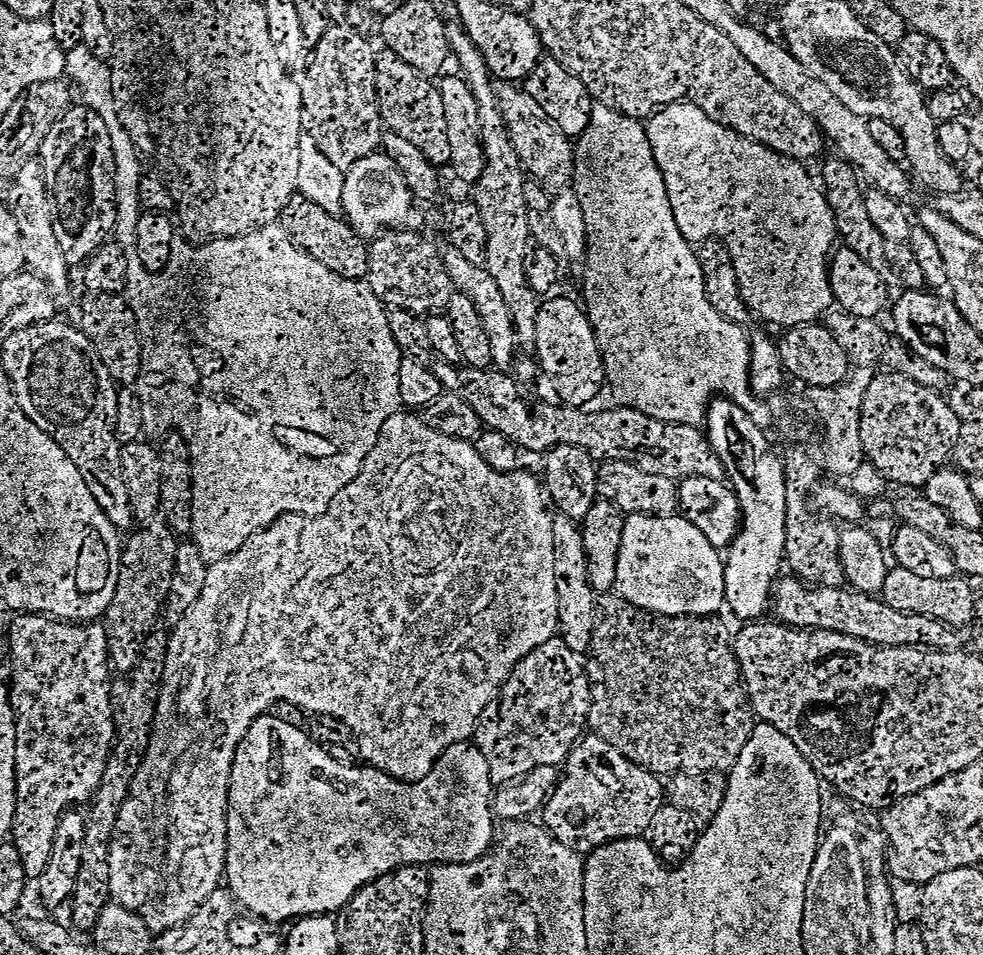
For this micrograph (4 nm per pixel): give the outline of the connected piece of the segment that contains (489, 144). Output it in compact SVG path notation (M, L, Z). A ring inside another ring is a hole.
M468 80L470 90L474 90L474 102L478 102L478 122L480 123L480 140L484 144L484 169L482 178L474 185L474 199L478 210L482 210L482 222L486 222L486 267L490 278L498 282L498 290L502 290L502 298L506 298L506 306L510 306L510 316L514 318L516 327L516 342L521 349L529 354L536 351L536 327L538 326L538 314L542 297L534 290L530 290L530 282L526 282L526 250L533 243L530 234L530 218L526 210L526 173L524 163L518 158L518 150L514 148L514 142L506 128L506 122L502 116L500 103L496 97L496 84L488 80Z

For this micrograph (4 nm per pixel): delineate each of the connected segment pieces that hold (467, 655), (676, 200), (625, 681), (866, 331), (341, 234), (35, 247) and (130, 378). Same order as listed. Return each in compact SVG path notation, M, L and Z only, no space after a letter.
M397 414L388 419L386 426L382 426L382 434L378 438L374 450L370 450L370 454L366 458L358 478L354 478L354 482L350 482L350 486L346 486L346 490L342 490L342 494L338 494L334 498L334 502L330 502L330 510L326 510L326 514L321 516L294 516L289 514L273 520L271 526L262 529L261 532L249 538L246 546L242 546L241 549L230 554L228 558L223 558L217 564L208 565L206 587L202 589L202 598L198 598L198 602L194 602L194 607L183 618L175 621L173 628L176 629L171 629L168 637L166 674L164 675L164 684L160 688L156 723L152 725L152 741L148 747L148 753L144 756L142 766L134 778L132 788L128 791L128 797L118 814L112 841L108 844L109 893L115 903L121 904L123 908L129 908L132 912L137 912L147 922L148 929L153 934L159 934L161 932L169 932L172 928L177 928L186 923L202 906L202 902L206 902L206 898L210 898L210 894L214 894L217 888L221 887L222 881L226 876L226 861L228 858L228 787L230 786L230 774L234 766L234 754L238 750L242 738L248 732L250 725L256 721L258 716L265 715L272 705L277 704L280 700L285 700L294 706L303 708L305 713L312 714L312 712L317 712L320 716L329 716L330 719L337 720L340 724L345 724L356 735L356 744L360 747L361 758L364 759L361 761L365 765L376 768L379 772L385 772L387 776L394 777L395 780L411 782L426 778L426 774L430 774L432 767L440 761L442 754L446 750L450 750L450 746L471 741L475 737L476 727L480 725L480 719L486 710L486 706L493 704L496 697L500 695L501 688L504 687L505 682L510 678L510 674L518 666L518 662L522 662L522 658L529 656L538 646L557 639L560 630L558 582L554 582L554 526L552 525L554 516L553 513L548 513L550 504L546 499L546 492L542 487L541 481L537 477L535 480L530 473L524 471L499 472L498 470L490 470L490 466L486 466L486 462L482 462L482 458L478 458L478 450L475 443L467 440L446 438L442 434L430 430L430 426L426 426L420 421L419 415Z
M681 102L668 104L648 117L646 121L650 146L654 150L654 158L658 162L658 170L662 170L662 178L666 182L666 194L670 194L670 206L674 210L674 222L678 222L678 230L682 230L682 238L699 242L702 240L720 240L732 257L732 265L736 271L738 293L744 299L744 304L752 312L757 312L768 324L781 324L781 329L795 328L798 324L807 324L823 317L825 312L820 308L808 308L808 304L824 304L824 296L832 296L832 289L828 286L828 270L830 267L830 253L832 243L837 243L836 223L834 214L830 210L827 198L824 197L821 185L812 181L805 165L799 160L791 160L789 156L778 154L710 118L697 104Z
M619 594L601 595L594 638L586 654L592 695L588 728L610 742L618 754L626 754L630 762L661 778L680 772L731 773L746 742L756 733L758 717L744 687L733 633L720 619L719 615L663 616L642 610Z
M839 310L829 311L826 316L826 327L832 331L834 338L838 338L838 346L846 350L849 361L853 365L862 368L876 368L881 366L880 364L885 364L883 366L885 369L902 374L934 392L943 393L944 387L948 384L949 373L943 368L926 362L926 358L914 354L903 340L894 338L893 333L889 329L888 333L880 323L879 319L858 318L854 314Z
M297 194L290 198L282 223L292 241L303 252L310 254L310 258L322 262L328 273L333 272L351 280L364 280L367 277L370 266L369 241L352 229L347 220L334 214L326 214L322 206L310 202L310 198Z
M33 158L22 166L18 178L14 178L14 186L10 190L10 198L6 201L14 214L14 222L18 222L18 234L22 234L24 262L27 271L33 272L38 278L48 283L48 290L53 294L61 294L68 288L68 272L70 265L62 254L62 246L58 246L58 238L54 234L54 218L50 193L46 186L44 168L39 159Z
M85 291L80 300L78 327L90 338L102 366L110 370L110 378L117 386L132 386L144 371L144 342L131 304L123 295Z

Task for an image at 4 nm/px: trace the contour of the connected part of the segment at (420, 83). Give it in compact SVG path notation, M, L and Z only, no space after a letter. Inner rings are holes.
M384 50L376 58L376 77L378 78L378 94L383 101L382 112L385 117L396 120L390 124L391 131L398 133L406 142L416 144L426 154L426 158L437 166L448 166L452 163L450 146L448 145L448 131L446 130L446 110L437 107L436 120L423 120L420 115L428 108L428 87L433 77L427 72L419 72L402 54L391 50Z

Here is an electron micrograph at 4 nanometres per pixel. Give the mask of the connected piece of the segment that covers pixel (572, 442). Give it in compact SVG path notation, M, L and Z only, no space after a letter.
M437 359L431 369L438 382L442 382L445 392L462 398L462 402L467 402L474 414L482 418L485 429L506 434L506 438L513 440L516 447L525 453L547 454L565 444L586 450L597 462L630 462L642 470L650 470L650 474L662 474L662 478L677 482L695 476L725 479L722 458L718 458L714 446L700 428L662 422L658 418L650 418L650 414L623 406L608 408L605 412L588 412L592 410L567 406L551 408L548 404L531 408L524 401L515 378L504 373L507 371L447 364L441 359Z

